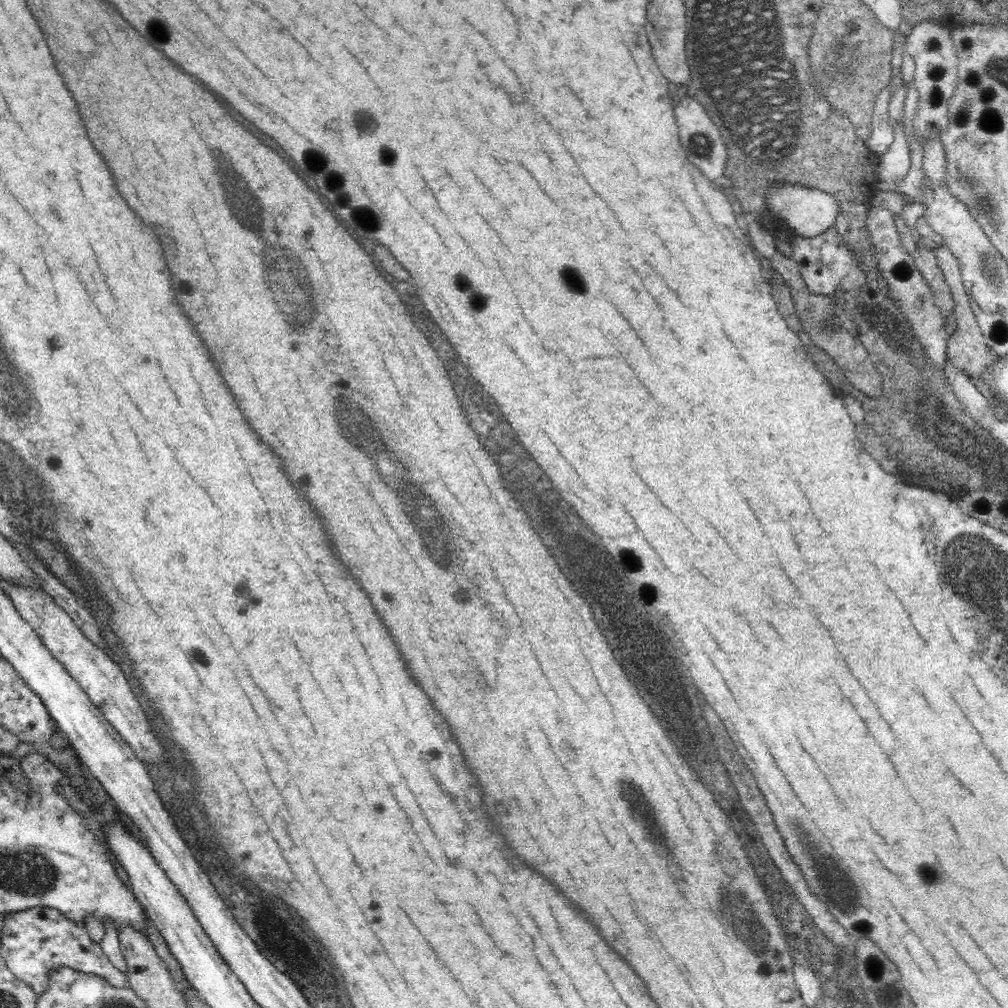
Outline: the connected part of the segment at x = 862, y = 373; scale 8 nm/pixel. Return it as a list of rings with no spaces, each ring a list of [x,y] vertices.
[[[776,252],[774,258],[772,258],[772,270],[776,274],[782,276],[784,284],[790,288],[792,292],[792,300],[794,300],[794,308],[796,308],[796,314],[800,316],[800,322],[802,322],[802,330],[808,332],[810,340],[824,352],[824,354],[830,354],[832,360],[844,370],[844,376],[848,380],[848,384],[852,384],[856,390],[868,394],[870,398],[876,398],[880,396],[880,390],[882,390],[882,376],[870,356],[870,352],[858,342],[858,338],[854,334],[848,334],[846,330],[836,330],[836,328],[830,328],[832,326],[832,316],[834,316],[834,306],[832,306],[832,298],[830,296],[822,296],[822,294],[812,294],[802,278],[802,272],[800,272],[800,266],[796,264],[794,258],[788,258],[784,256],[782,252]]]

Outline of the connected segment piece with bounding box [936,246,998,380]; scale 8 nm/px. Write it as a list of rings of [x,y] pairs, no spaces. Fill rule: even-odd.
[[[936,246],[936,264],[946,280],[946,284],[952,288],[952,296],[954,296],[954,326],[952,326],[952,336],[948,340],[948,360],[958,368],[962,370],[970,380],[972,378],[978,378],[982,380],[984,372],[994,368],[994,362],[998,360],[996,354],[992,352],[992,348],[986,346],[984,342],[984,334],[974,318],[974,312],[970,308],[970,302],[968,302],[968,294],[966,294],[966,288],[964,288],[964,282],[962,282],[962,274],[960,274],[960,266],[958,266],[958,258],[946,248],[946,246]]]

